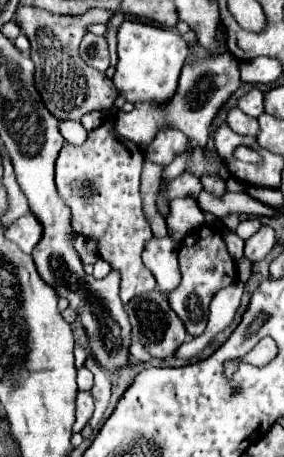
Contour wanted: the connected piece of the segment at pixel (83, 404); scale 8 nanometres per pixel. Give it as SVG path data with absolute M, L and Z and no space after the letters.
M80 391L78 397L76 397L76 421L74 421L74 427L72 427L74 433L80 433L84 429L84 425L88 425L90 417L92 417L92 411L94 411L92 395Z

